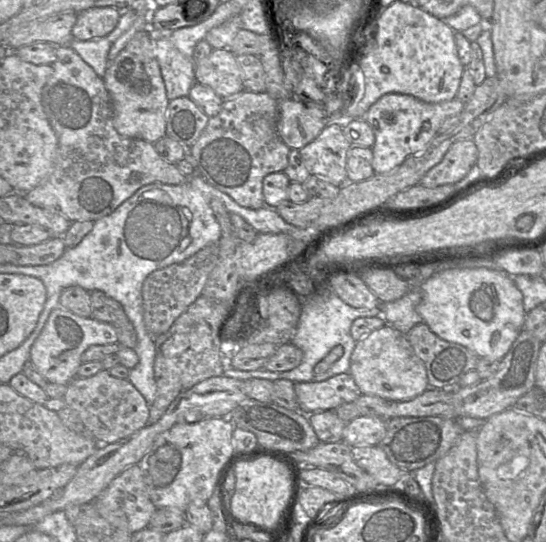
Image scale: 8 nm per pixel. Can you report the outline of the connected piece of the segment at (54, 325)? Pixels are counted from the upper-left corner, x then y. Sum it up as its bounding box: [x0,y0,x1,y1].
[30,307,118,385]

